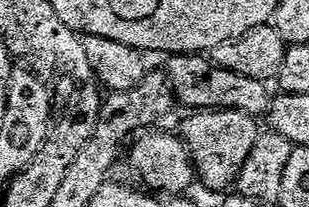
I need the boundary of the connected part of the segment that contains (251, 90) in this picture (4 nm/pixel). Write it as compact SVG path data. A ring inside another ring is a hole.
M178 55L171 60L174 62L168 67L168 74L179 106L187 105L190 111L237 109L256 119L265 118L269 114L272 93L266 90L269 89L267 82L233 73L217 63L206 62L204 58L202 55Z

